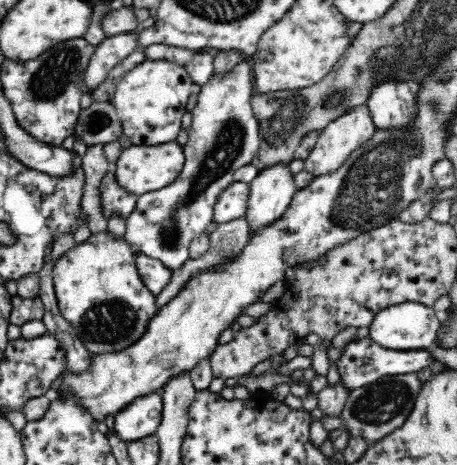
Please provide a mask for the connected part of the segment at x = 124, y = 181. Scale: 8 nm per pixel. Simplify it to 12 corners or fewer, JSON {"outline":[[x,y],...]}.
{"outline":[[178,141],[130,145],[114,173],[140,196],[172,184],[184,163]]}

